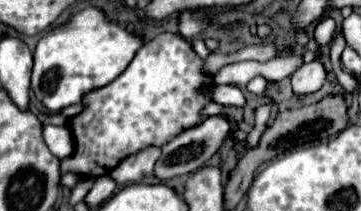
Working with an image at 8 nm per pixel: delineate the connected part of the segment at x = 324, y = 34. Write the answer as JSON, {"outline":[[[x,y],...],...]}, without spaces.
{"outline":[[[326,16],[322,18],[318,24],[316,24],[316,30],[314,30],[314,38],[320,42],[320,44],[328,44],[332,38],[334,38],[334,32],[336,32],[336,22]]]}

